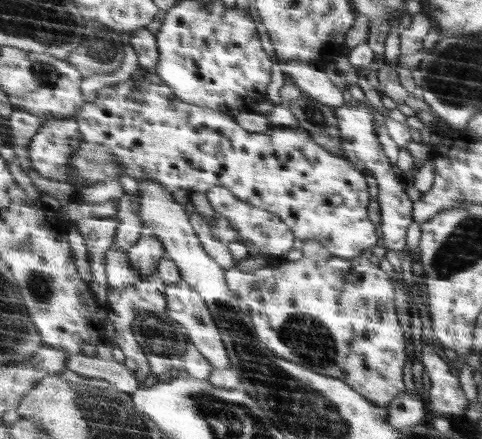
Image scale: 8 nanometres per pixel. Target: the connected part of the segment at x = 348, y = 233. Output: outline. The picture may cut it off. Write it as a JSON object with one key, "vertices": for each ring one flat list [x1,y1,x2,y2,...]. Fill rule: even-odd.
{"vertices":[[142,67,134,71,126,82,112,84,95,91,94,100,84,100,82,110,80,110,79,116,76,116,75,119,80,124,82,145,80,145,79,152,72,158,71,165,73,165,75,173,79,175,79,181,85,183,87,187,92,187,95,183,100,183,100,181,106,181,107,179,119,179,118,173,121,169,126,171,130,177,136,179,137,182,145,181,147,177,150,177,169,193,176,193,178,189,185,189,190,195,196,192,207,193,213,187,221,185,226,187,228,191,231,191,232,195,236,196,236,199,246,201,246,203,252,204,252,207,264,207,266,211,277,215,284,223,288,224,288,227,293,232,296,231,295,234,298,239,302,241,319,241,333,256,352,259,358,257,360,251,377,245,378,237,376,237,376,231,374,231,374,224,368,219,368,209,366,209,370,197,368,197,368,185,366,185,364,175,352,167,352,162,348,163,346,159,340,159,340,157,328,153,326,149,322,149,320,145,316,145,310,135,306,131,302,131,302,129,274,127,274,129,268,131,268,135,264,135,264,133,248,133,236,123,235,118,232,116,226,115,224,112,208,109,207,107,198,107,186,103,184,100,176,97,171,87,159,78,158,73,150,72]]}

